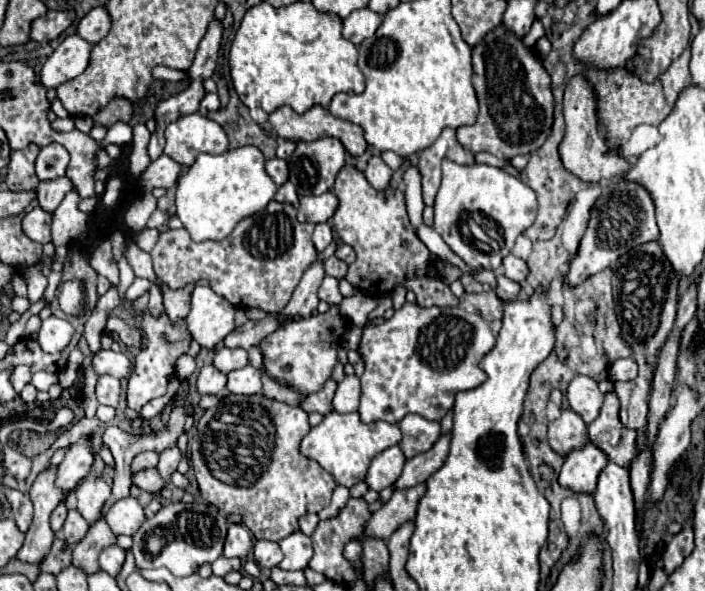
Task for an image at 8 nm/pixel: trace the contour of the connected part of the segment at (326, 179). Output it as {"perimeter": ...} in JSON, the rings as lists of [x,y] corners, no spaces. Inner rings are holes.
{"perimeter":[[[337,138],[297,142],[287,164],[289,182],[297,186],[297,194],[319,196],[333,188],[335,176],[345,164],[345,148]]]}

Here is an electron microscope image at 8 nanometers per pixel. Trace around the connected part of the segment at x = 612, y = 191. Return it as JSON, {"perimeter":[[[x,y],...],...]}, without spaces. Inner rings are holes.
{"perimeter":[[[621,174],[607,182],[607,186],[603,188],[595,206],[591,208],[591,218],[589,218],[587,230],[581,238],[577,254],[573,256],[573,260],[569,264],[565,282],[569,286],[577,286],[585,278],[589,278],[605,268],[613,268],[613,262],[617,262],[617,258],[621,254],[627,254],[633,246],[641,246],[651,240],[659,240],[659,228],[655,222],[653,200],[641,184],[627,182]],[[609,224],[613,228],[609,228]]]}

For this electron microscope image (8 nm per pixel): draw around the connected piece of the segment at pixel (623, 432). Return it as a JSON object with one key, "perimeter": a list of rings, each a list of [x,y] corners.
{"perimeter":[[[615,392],[605,394],[601,414],[595,418],[595,422],[591,422],[587,432],[589,432],[589,440],[597,442],[597,446],[605,450],[609,462],[629,468],[631,460],[635,458],[637,432],[621,426],[619,400]]]}

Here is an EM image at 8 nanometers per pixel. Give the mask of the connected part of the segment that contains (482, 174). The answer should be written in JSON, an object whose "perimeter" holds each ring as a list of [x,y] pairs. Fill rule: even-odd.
{"perimeter":[[[443,160],[443,180],[439,192],[435,196],[435,222],[433,230],[447,242],[447,246],[461,256],[471,268],[487,268],[497,270],[501,260],[511,252],[519,234],[523,234],[537,216],[537,198],[535,192],[523,184],[519,178],[507,174],[501,168],[487,166],[487,164],[469,164],[461,166],[451,160]],[[479,212],[497,222],[497,232],[501,238],[489,238],[489,242],[481,242],[475,238],[467,226],[467,218]]]}

